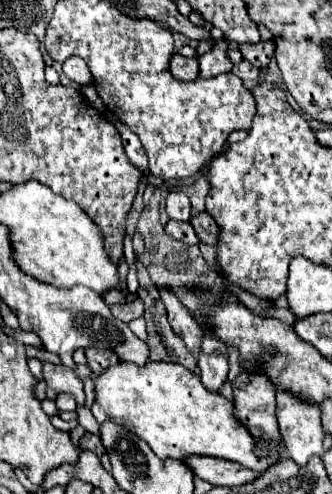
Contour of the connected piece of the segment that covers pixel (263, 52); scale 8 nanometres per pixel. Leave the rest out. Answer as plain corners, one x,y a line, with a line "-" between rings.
270,40
260,41
257,44
240,44
239,50
243,58
246,58
251,64
266,68
273,57
275,47
274,41

